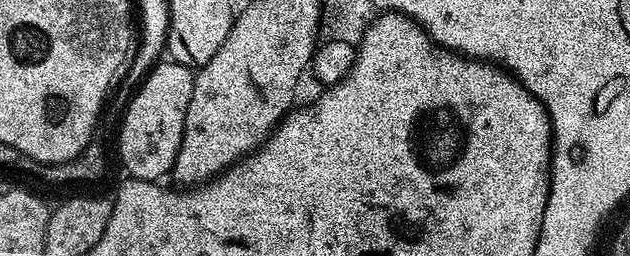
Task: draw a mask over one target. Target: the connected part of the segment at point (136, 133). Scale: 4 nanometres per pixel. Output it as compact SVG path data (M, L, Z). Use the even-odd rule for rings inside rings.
M164 61L156 62L155 66L143 76L141 82L138 84L135 96L131 99L131 104L127 107L127 112L123 115L123 124L119 127L119 159L123 162L123 167L127 170L126 174L132 179L150 179L152 181L162 180L164 177L162 175L170 176L172 174L173 168L175 166L175 158L177 153L181 149L181 137L183 136L183 130L185 129L185 113L189 109L189 97L193 97L193 85L195 84L195 71L190 67L181 65L174 61Z

